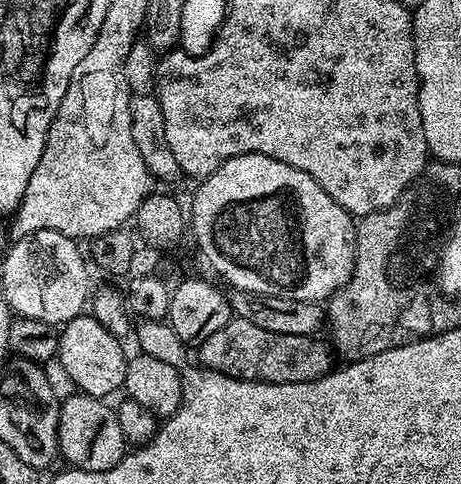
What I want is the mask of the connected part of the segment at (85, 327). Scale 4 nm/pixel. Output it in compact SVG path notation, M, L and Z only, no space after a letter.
M90 314L76 316L59 329L58 361L64 367L66 375L72 379L73 389L85 396L108 398L111 392L120 392L124 387L126 366L128 361L122 354L122 346L118 346L118 338L102 326Z

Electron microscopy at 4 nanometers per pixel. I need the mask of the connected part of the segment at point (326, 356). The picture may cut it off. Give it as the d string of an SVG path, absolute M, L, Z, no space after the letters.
M232 318L217 333L198 345L199 363L209 372L221 372L239 380L257 380L263 384L297 384L321 380L333 371L334 352L320 338L294 334L270 334L254 322Z

